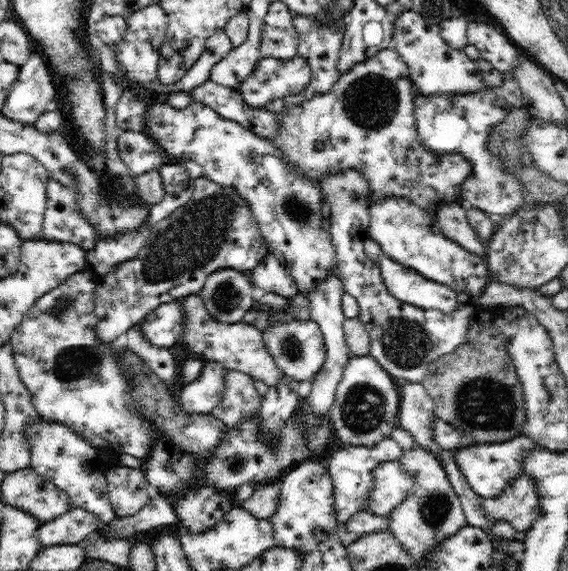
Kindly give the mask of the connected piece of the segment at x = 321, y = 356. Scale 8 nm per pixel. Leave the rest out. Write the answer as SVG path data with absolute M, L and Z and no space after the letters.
M305 316L290 323L278 323L263 329L262 335L274 363L280 367L287 379L300 383L314 382L315 376L324 365L327 353L323 333L315 321Z

